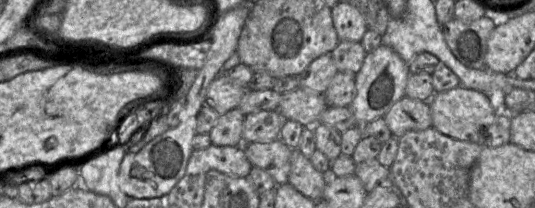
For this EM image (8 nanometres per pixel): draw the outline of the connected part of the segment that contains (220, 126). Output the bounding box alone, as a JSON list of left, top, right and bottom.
[209,108,245,146]

